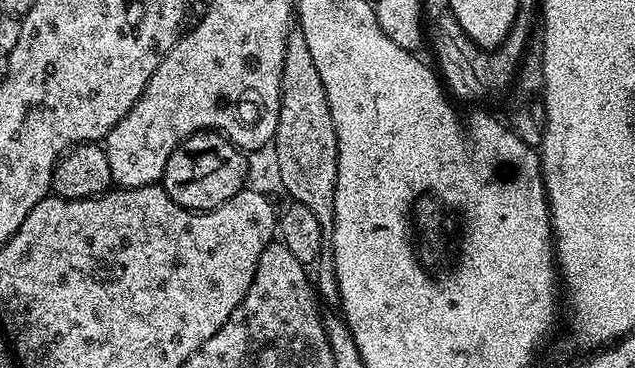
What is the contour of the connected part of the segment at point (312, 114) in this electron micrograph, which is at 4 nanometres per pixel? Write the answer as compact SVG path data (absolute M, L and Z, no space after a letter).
M298 28L289 33L286 56L282 60L275 146L276 170L289 199L310 208L310 212L318 216L320 227L325 232L331 231L334 224L334 188L338 180L338 136L334 132L326 88L322 88L322 76L318 76L306 36Z

